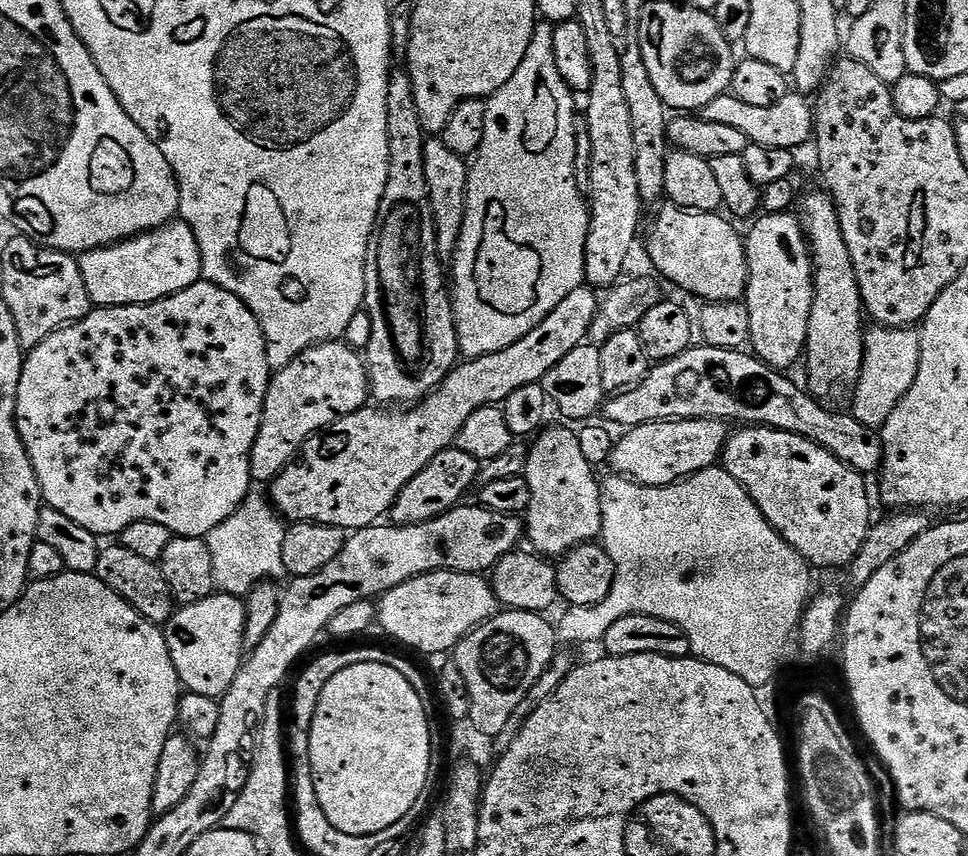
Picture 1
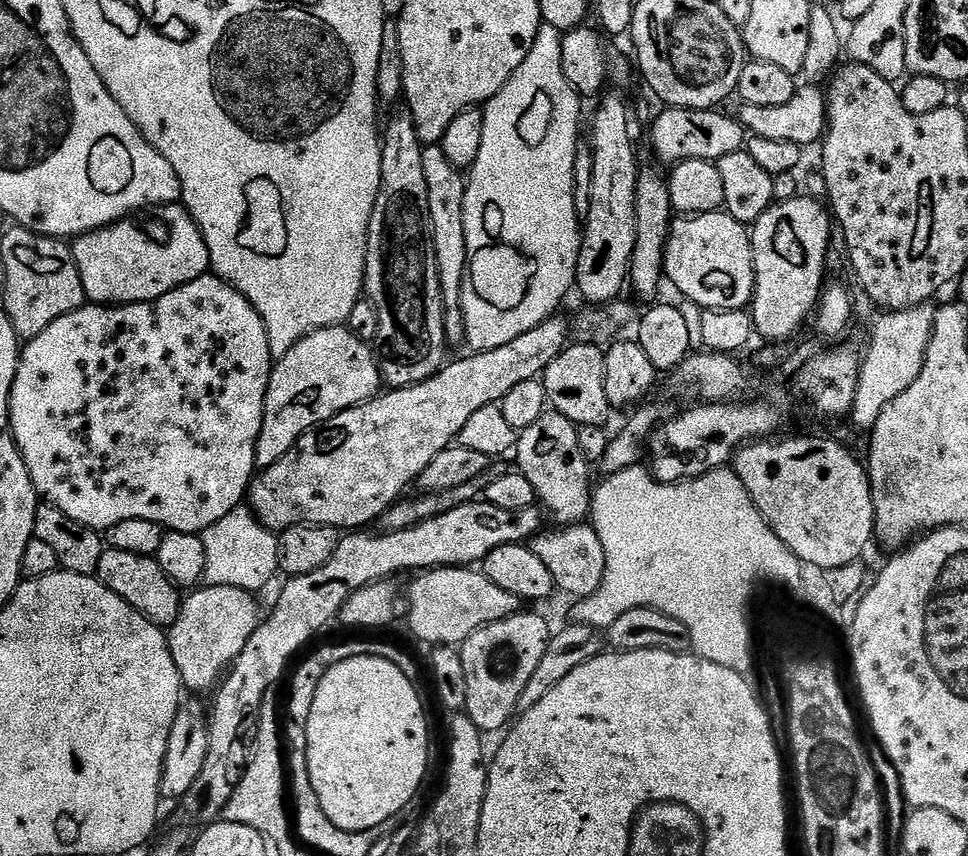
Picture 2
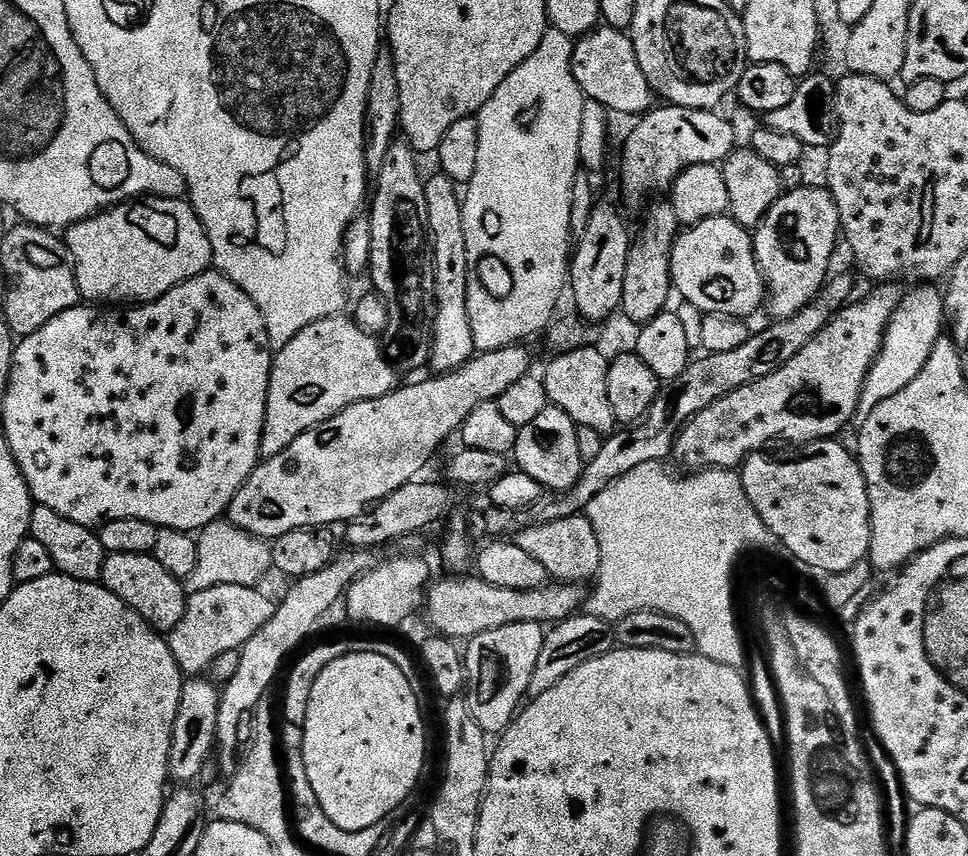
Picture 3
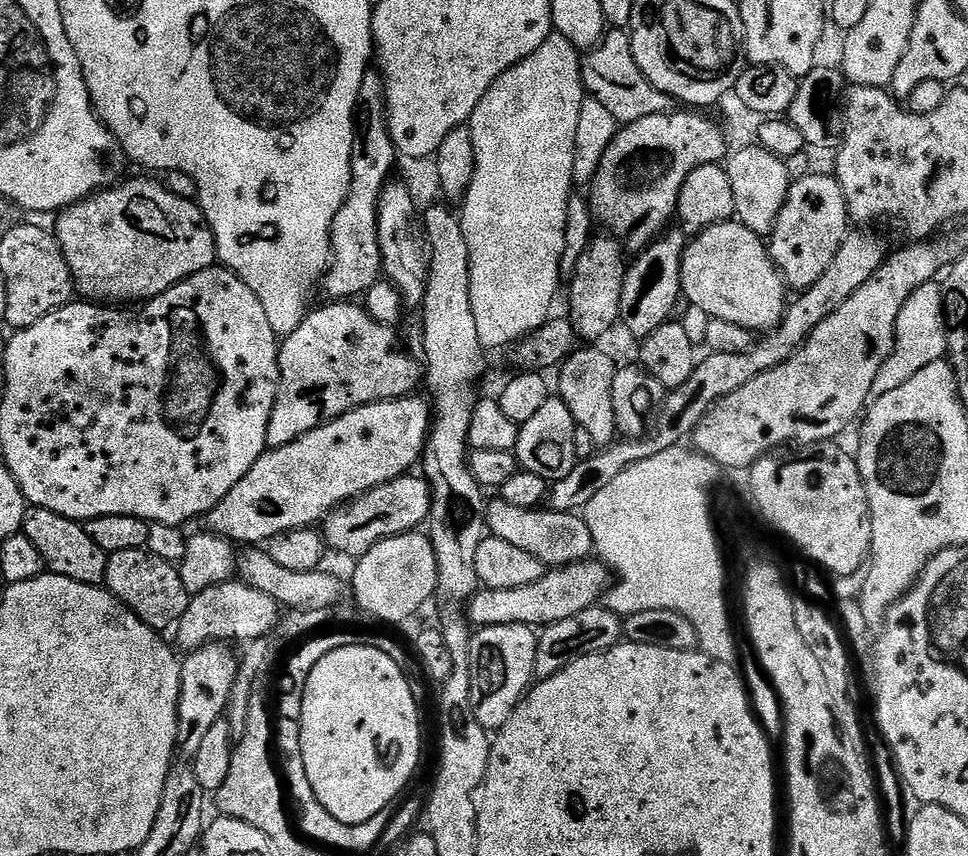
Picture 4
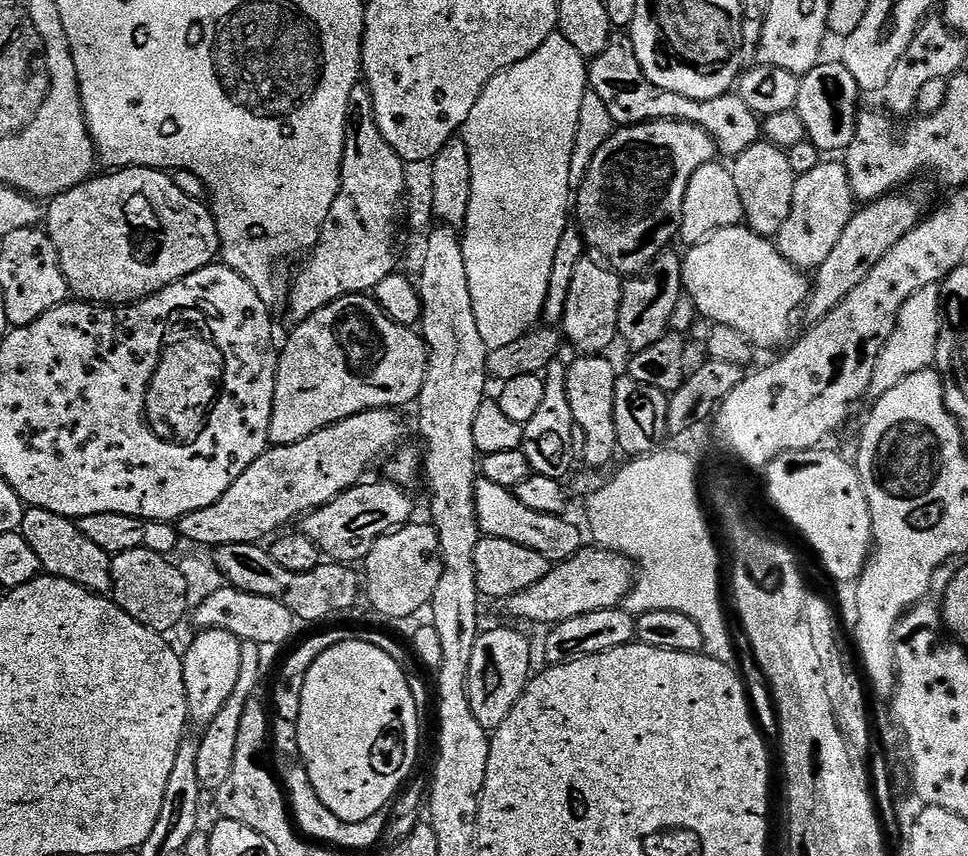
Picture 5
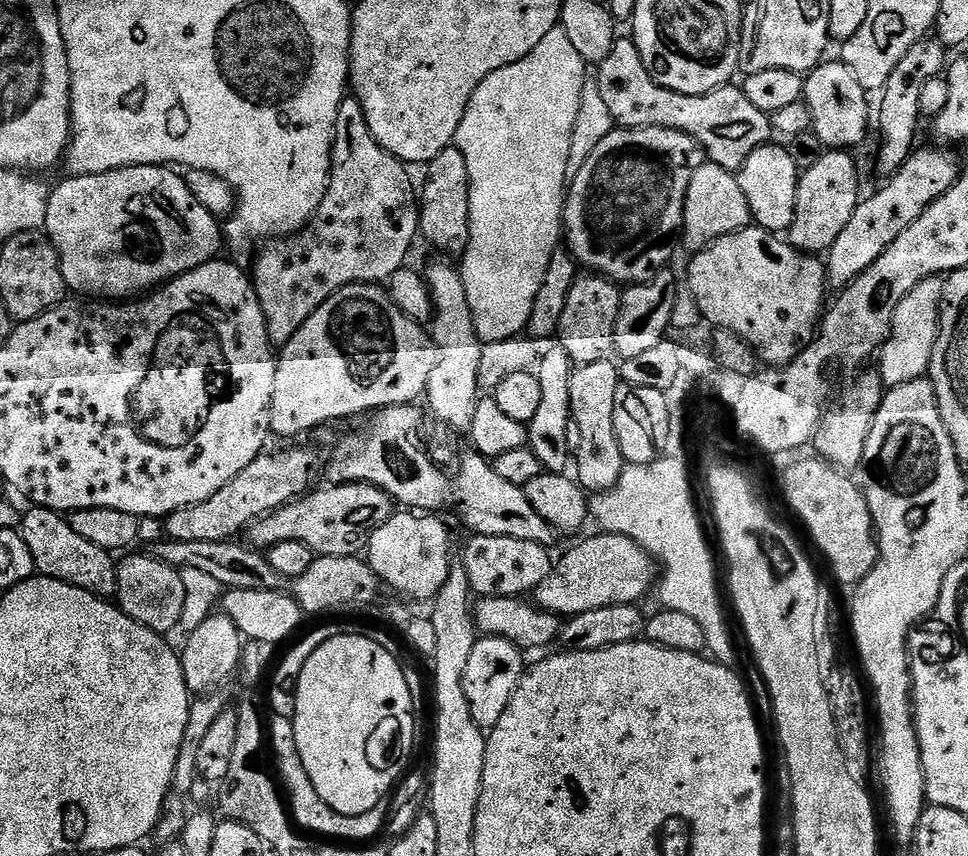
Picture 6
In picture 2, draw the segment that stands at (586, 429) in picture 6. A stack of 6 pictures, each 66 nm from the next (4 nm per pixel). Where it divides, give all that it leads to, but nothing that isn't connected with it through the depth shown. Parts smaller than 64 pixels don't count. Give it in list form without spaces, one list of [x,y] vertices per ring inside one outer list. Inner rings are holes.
[[[569,343],[564,351],[550,362],[542,377],[549,405],[574,425],[601,426],[605,423],[610,405],[606,398],[605,349],[598,345]]]

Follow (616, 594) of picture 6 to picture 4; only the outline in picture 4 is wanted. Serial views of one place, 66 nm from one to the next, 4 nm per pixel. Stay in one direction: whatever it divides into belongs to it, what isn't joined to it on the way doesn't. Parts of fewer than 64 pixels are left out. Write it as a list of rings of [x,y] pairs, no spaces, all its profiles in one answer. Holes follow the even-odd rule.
[[[589,558],[577,564],[568,564],[565,568],[553,568],[545,571],[538,582],[530,586],[518,586],[514,590],[494,590],[484,588],[466,605],[466,615],[477,629],[490,626],[514,626],[525,624],[533,630],[543,629],[554,622],[574,618],[582,610],[597,607],[610,587],[610,573],[599,559]]]

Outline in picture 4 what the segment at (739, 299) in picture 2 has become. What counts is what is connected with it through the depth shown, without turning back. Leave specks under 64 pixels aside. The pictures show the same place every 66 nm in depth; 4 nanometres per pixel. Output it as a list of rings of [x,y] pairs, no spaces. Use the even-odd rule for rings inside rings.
[[[738,222],[715,224],[705,232],[695,233],[687,241],[680,263],[680,290],[683,299],[689,300],[698,311],[705,312],[705,317],[722,322],[735,322],[743,328],[751,328],[756,334],[775,328],[784,319],[786,311],[784,278],[773,264],[765,241]]]

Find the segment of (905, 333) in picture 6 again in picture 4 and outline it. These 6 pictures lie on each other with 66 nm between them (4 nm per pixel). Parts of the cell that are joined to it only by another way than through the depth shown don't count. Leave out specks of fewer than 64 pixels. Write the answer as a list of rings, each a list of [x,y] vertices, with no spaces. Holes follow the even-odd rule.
[[[939,283],[923,284],[906,298],[906,306],[902,306],[902,314],[898,314],[896,323],[896,341],[892,353],[882,362],[882,370],[878,370],[878,378],[874,378],[872,396],[890,394],[890,390],[898,390],[918,370],[930,366],[930,362],[945,359],[948,350],[948,334],[944,314],[944,289]]]

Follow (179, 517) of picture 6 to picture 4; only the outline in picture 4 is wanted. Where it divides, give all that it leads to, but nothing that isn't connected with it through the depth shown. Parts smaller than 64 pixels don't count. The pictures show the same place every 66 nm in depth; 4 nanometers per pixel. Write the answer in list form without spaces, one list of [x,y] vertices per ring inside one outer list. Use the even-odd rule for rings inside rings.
[[[409,394],[396,400],[363,404],[329,424],[302,434],[302,438],[286,446],[268,448],[260,455],[258,462],[250,466],[242,482],[238,482],[238,486],[234,486],[234,490],[230,490],[230,494],[226,494],[226,498],[222,498],[222,502],[218,502],[218,506],[208,512],[207,531],[213,536],[223,536],[236,546],[260,546],[272,540],[274,534],[319,525],[324,517],[329,516],[341,504],[356,499],[371,488],[377,488],[379,484],[411,473],[415,469],[412,467],[421,463],[424,443],[427,442],[428,430],[432,427],[429,401],[423,395],[416,395]]]

